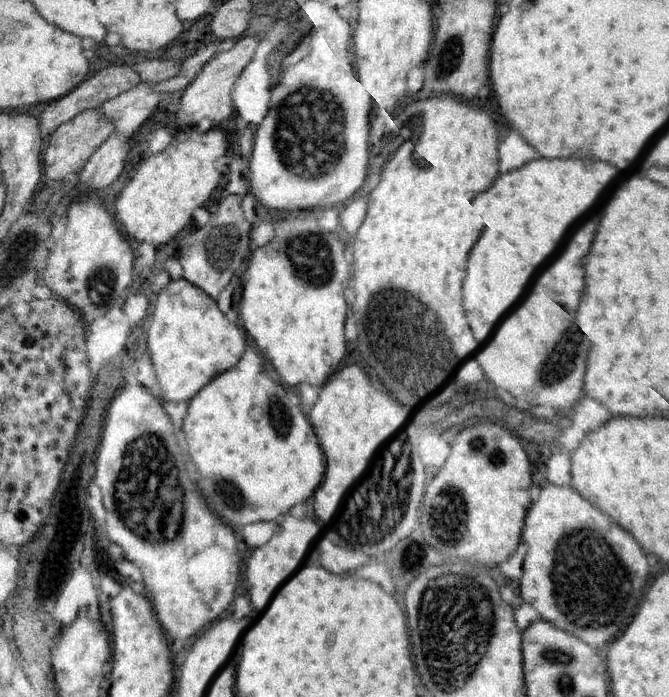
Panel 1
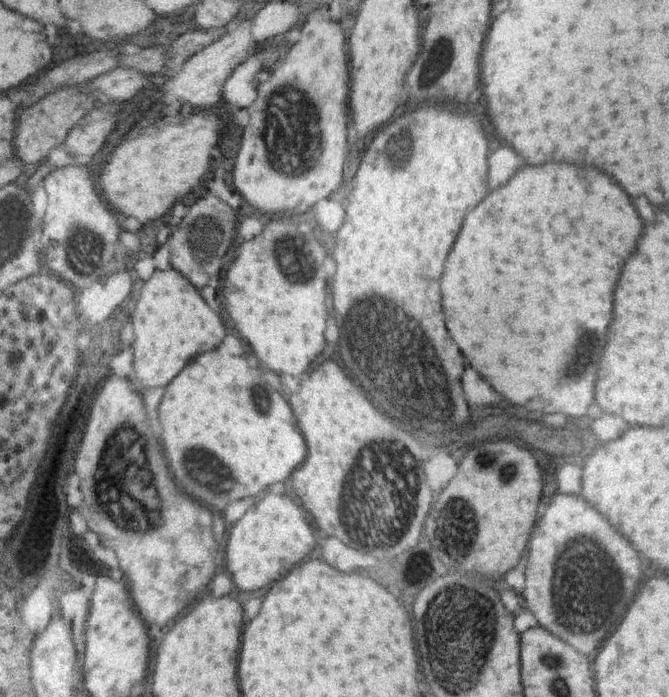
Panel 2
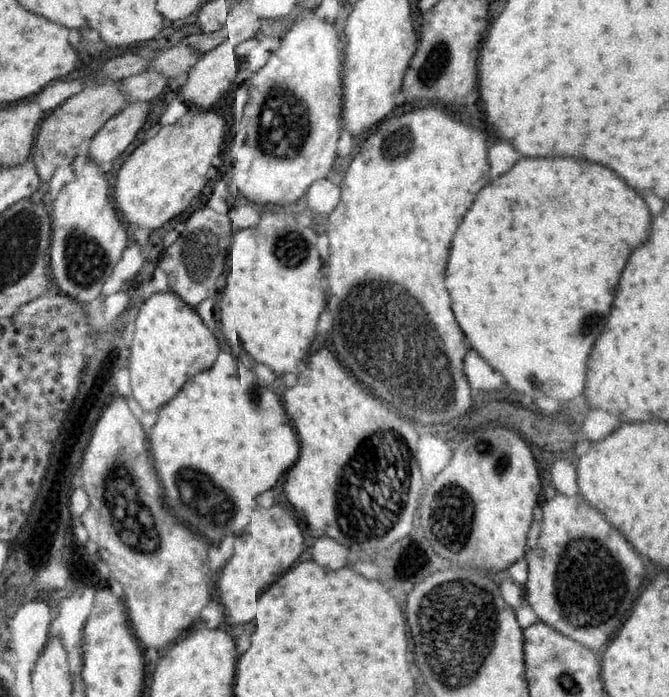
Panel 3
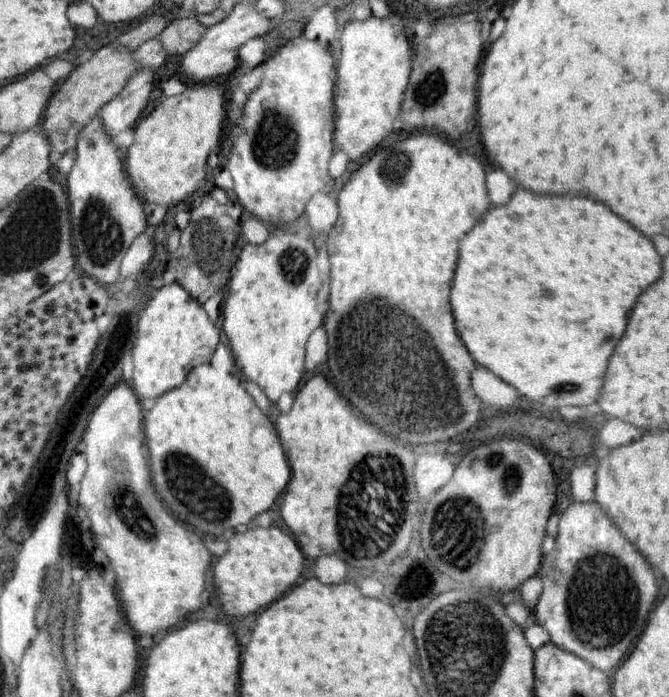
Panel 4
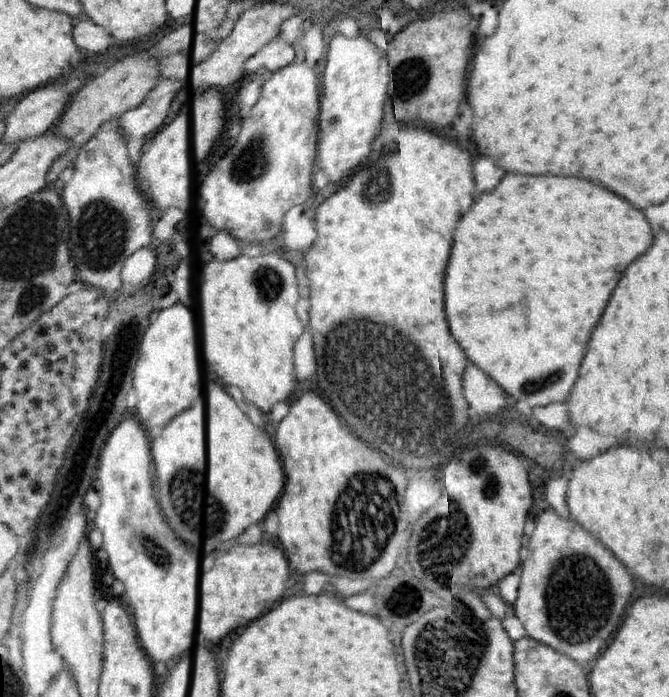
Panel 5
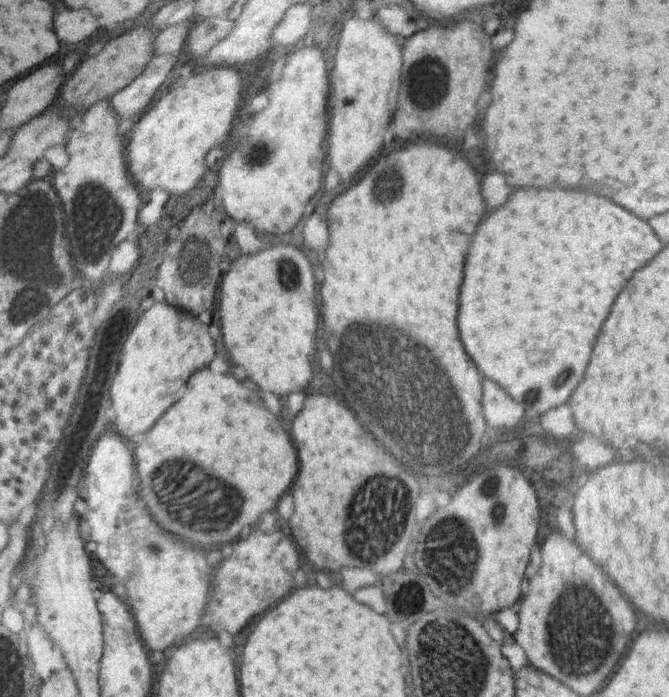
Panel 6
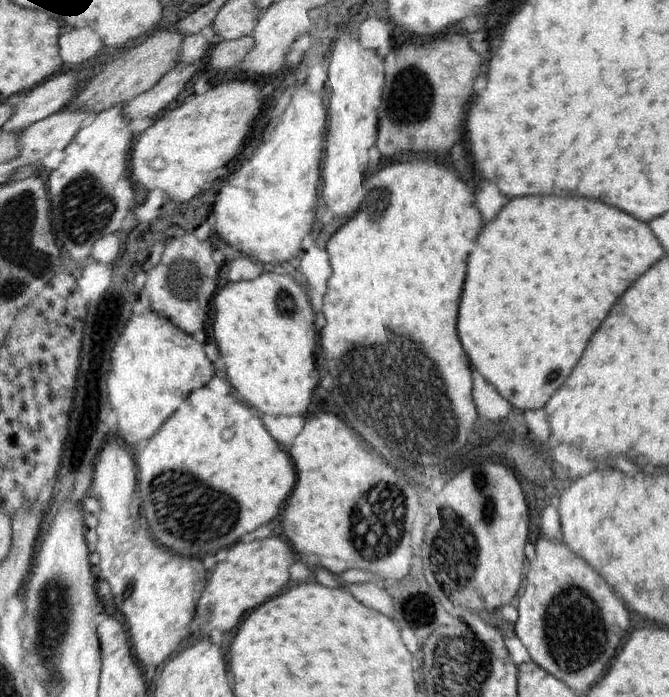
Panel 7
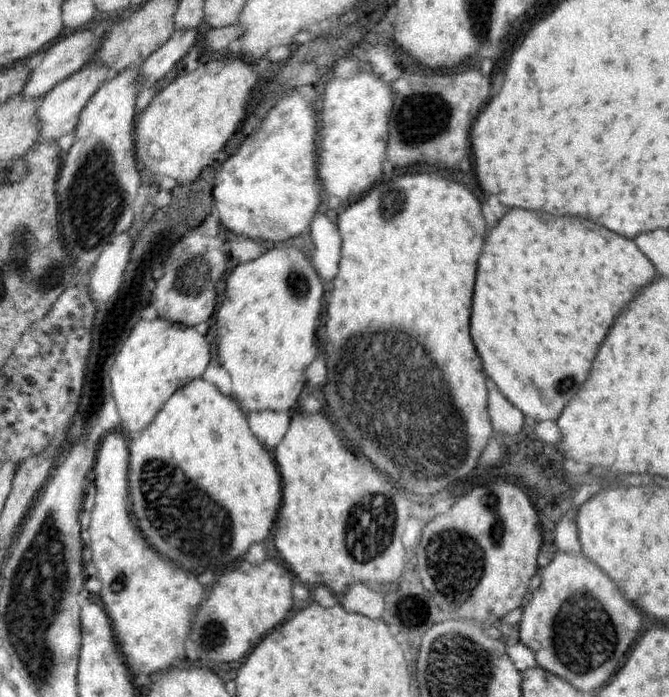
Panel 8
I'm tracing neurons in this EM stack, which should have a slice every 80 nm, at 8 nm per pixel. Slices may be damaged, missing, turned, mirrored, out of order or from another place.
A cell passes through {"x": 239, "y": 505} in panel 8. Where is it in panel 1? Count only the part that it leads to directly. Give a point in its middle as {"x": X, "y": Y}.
{"x": 257, "y": 455}

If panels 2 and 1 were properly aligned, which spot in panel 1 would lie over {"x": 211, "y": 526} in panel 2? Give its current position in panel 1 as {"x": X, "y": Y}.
{"x": 228, "y": 555}

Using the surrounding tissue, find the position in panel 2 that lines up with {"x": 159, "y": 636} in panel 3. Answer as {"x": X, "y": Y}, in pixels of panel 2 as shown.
{"x": 160, "y": 619}

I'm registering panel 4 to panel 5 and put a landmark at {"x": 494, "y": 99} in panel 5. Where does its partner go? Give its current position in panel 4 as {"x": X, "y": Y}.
{"x": 502, "y": 116}

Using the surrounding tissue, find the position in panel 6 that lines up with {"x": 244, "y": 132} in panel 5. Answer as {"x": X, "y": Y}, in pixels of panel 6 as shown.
{"x": 256, "y": 114}

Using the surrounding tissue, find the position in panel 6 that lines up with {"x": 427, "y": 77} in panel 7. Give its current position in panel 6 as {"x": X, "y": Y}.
{"x": 443, "y": 73}

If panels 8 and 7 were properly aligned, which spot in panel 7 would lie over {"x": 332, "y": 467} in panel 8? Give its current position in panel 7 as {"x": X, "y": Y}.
{"x": 344, "y": 467}

